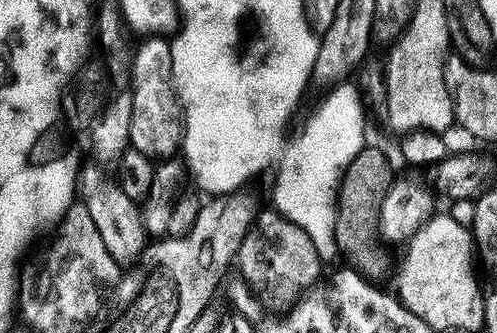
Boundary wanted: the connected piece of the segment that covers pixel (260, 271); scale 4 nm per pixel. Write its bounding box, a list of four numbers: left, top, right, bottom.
[238,209,322,309]

